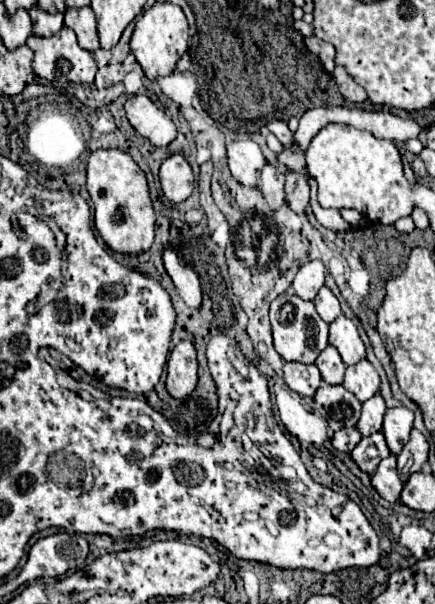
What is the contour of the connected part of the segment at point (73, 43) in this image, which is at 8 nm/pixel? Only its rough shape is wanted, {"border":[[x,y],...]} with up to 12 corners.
{"border":[[72,28],[30,36],[32,68],[46,80],[92,82],[96,60]]}

